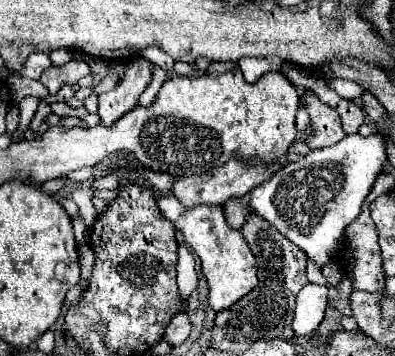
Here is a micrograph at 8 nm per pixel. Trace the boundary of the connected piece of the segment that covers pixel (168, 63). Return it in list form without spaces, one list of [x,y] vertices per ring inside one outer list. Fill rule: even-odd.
[[[148,47],[142,50],[136,58],[148,60],[161,68],[164,68],[166,71],[172,70],[175,63],[171,56],[154,47]]]

